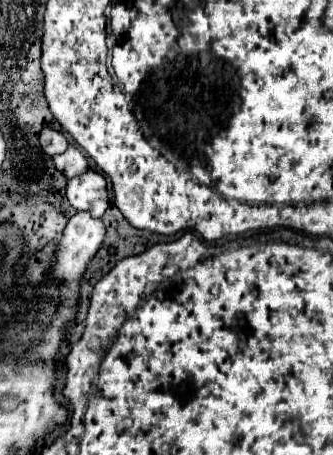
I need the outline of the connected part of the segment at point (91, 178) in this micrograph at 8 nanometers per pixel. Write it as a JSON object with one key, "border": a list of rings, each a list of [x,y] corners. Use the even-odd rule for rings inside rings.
{"border":[[[85,171],[67,183],[67,199],[77,211],[89,211],[93,217],[101,217],[109,207],[107,181],[97,171]]]}

